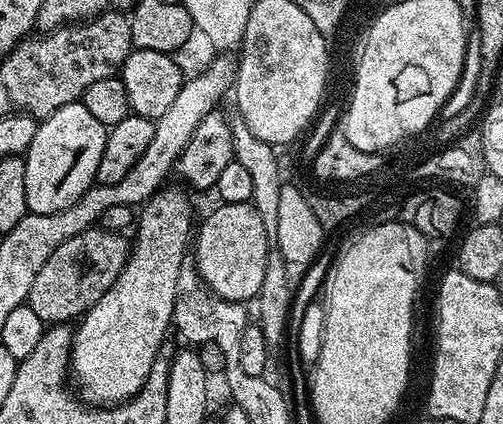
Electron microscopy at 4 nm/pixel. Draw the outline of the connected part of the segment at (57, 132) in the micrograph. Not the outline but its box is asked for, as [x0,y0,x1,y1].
[25,102,107,215]

